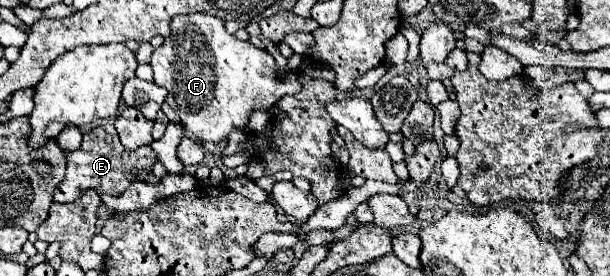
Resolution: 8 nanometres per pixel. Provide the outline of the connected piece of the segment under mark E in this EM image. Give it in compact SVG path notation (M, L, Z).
M103 124L85 132L81 146L77 150L69 150L65 156L67 174L55 190L55 202L73 202L87 188L95 188L99 194L121 194L131 182L145 180L157 160L151 146L141 146L139 150L123 148L113 124Z

